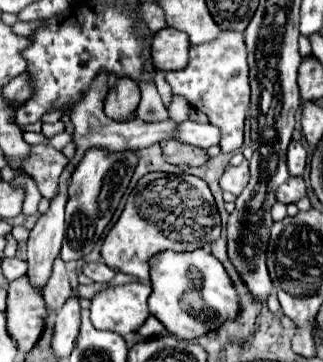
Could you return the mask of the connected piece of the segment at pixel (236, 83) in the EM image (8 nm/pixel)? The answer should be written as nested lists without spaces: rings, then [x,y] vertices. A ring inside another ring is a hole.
[[[221,32],[213,42],[191,46],[189,62],[183,70],[167,72],[167,82],[173,88],[173,94],[181,94],[187,102],[207,114],[209,122],[221,128],[221,152],[237,152],[243,144],[243,126],[249,110],[249,66],[243,34],[239,32]]]

